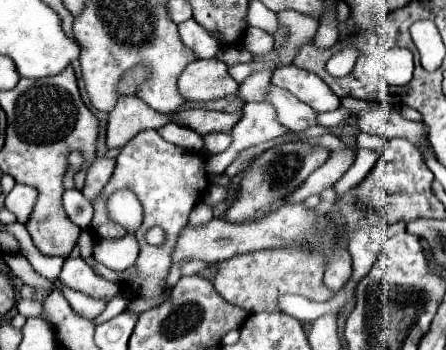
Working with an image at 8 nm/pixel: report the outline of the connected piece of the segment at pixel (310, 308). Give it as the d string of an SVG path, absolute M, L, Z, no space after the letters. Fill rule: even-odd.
M345 289L335 293L335 297L331 301L325 301L325 303L315 303L315 301L301 297L301 295L281 295L277 299L277 305L279 305L281 313L287 313L299 321L315 321L323 313L329 313L329 311L337 313L343 307L347 297L349 295L345 293Z

